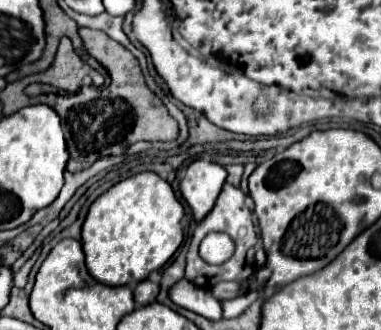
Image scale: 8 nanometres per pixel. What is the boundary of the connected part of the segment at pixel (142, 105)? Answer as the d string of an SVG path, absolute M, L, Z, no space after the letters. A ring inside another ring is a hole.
M79 29L79 35L85 43L85 49L91 57L95 57L111 75L111 85L99 91L99 95L39 95L25 97L25 107L35 103L45 103L55 109L61 117L67 149L71 153L67 171L77 173L79 169L87 169L101 157L123 155L137 141L173 141L179 137L179 127L173 117L169 117L163 101L147 87L139 61L125 49L121 43L113 41L101 31L95 29Z

